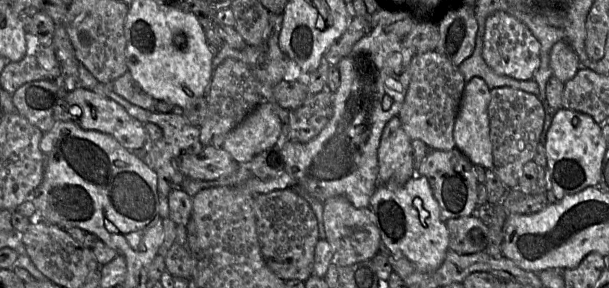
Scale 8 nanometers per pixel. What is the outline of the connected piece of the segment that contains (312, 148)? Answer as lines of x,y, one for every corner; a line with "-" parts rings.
372,26
369,34
361,38
352,51
340,60
337,67
340,85
333,93
333,116
320,134
307,143
289,140
281,147
285,171
310,195
321,202
335,196
345,196
358,208
369,208
370,198
378,186
378,148
382,132
390,119
398,116
411,78
414,52
382,26

